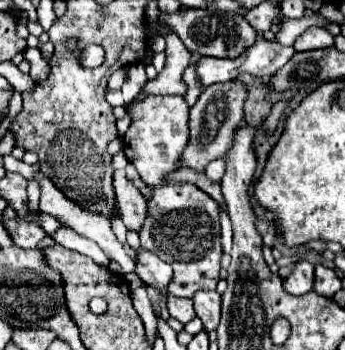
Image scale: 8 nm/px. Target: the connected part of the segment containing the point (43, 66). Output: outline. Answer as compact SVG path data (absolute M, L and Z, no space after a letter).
M26 47L26 49L22 51L22 55L24 55L24 59L28 59L30 65L32 65L32 70L30 70L29 75L33 81L37 83L46 80L50 72L50 67L49 63L46 63L46 61L42 59L40 49L30 49L30 47Z

